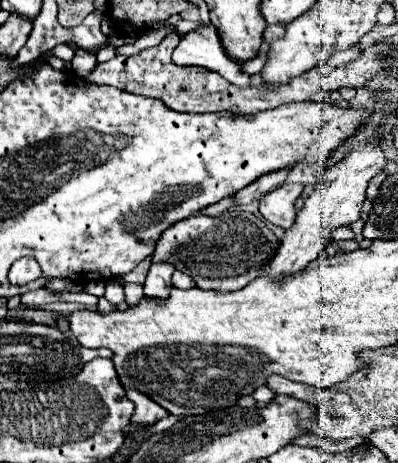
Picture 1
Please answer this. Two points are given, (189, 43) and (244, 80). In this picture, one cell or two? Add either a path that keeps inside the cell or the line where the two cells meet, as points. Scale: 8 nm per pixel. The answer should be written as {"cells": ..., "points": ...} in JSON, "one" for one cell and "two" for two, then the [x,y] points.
{"cells":"one","points":[[219,62]]}

